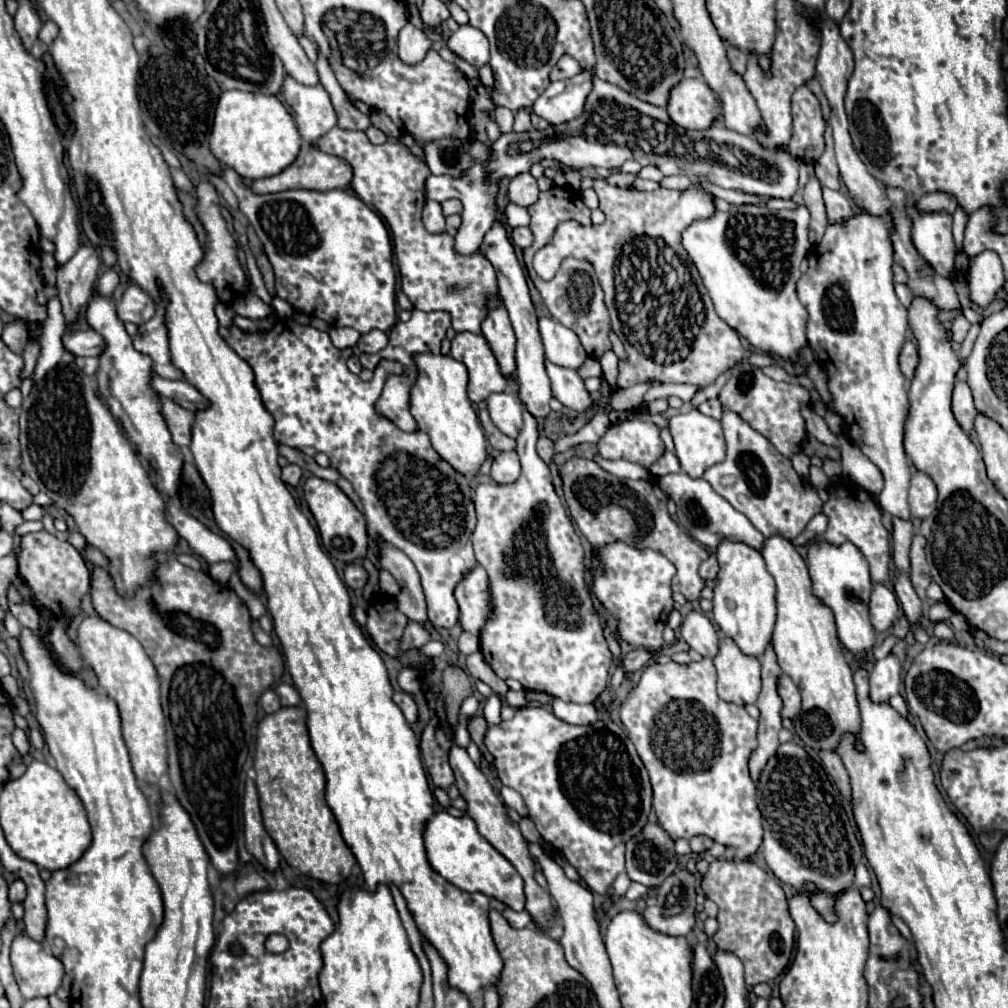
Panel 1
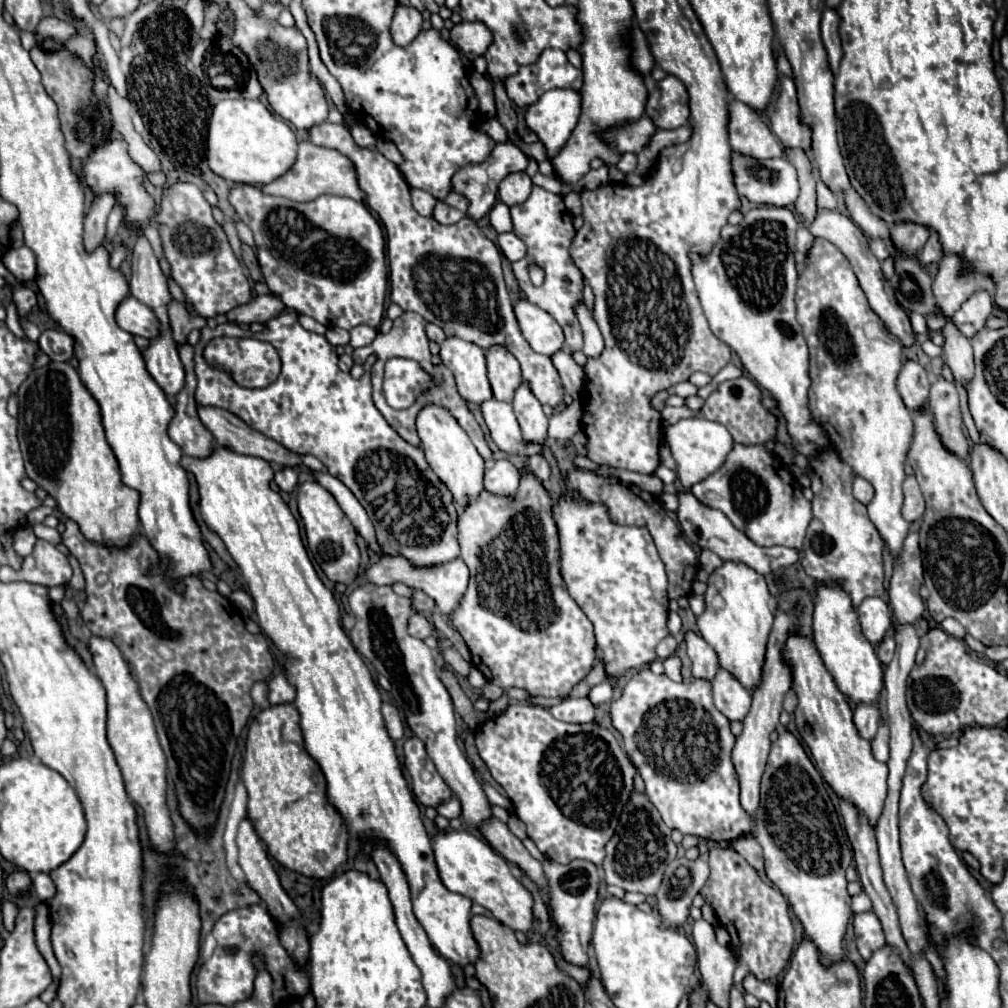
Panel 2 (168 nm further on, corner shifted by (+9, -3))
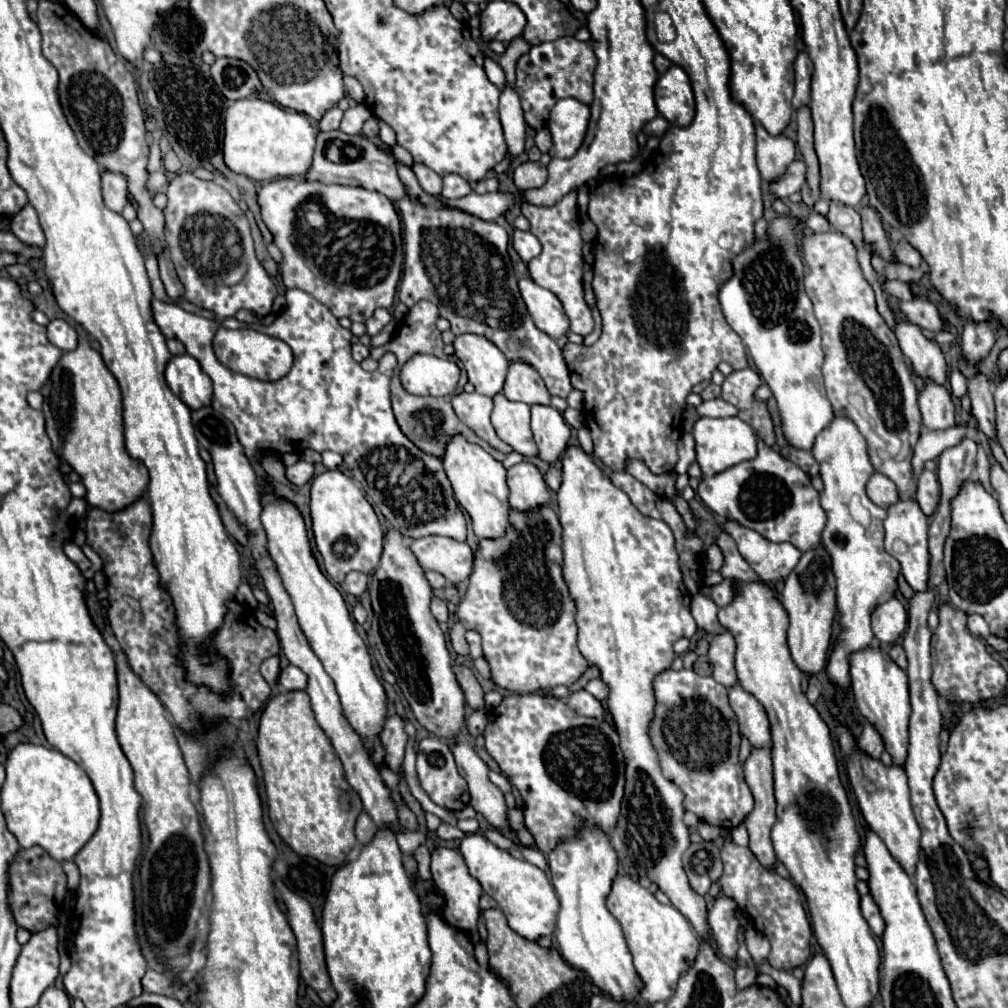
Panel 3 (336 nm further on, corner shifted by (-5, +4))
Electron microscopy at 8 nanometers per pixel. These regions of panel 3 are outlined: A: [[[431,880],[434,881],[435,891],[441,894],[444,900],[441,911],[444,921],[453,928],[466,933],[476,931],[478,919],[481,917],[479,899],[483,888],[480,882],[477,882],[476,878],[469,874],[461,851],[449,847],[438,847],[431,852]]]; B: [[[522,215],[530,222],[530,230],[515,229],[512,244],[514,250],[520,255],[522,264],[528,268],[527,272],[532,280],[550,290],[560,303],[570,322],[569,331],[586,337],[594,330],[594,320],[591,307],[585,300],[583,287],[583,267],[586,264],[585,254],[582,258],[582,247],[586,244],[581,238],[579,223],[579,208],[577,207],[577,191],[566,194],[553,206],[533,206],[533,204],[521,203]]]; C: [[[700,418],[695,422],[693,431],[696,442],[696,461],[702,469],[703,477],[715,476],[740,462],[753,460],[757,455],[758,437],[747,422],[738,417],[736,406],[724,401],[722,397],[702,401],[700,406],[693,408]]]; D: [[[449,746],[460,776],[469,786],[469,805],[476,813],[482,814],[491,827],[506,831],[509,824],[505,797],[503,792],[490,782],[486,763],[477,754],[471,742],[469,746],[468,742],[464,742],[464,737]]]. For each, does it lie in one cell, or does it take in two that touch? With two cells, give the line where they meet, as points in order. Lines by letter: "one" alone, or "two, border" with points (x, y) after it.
A: one
B: two, border (528, 231), (537, 239), (541, 249), (525, 265)
C: two, border (736, 415), (718, 417), (700, 417)
D: one

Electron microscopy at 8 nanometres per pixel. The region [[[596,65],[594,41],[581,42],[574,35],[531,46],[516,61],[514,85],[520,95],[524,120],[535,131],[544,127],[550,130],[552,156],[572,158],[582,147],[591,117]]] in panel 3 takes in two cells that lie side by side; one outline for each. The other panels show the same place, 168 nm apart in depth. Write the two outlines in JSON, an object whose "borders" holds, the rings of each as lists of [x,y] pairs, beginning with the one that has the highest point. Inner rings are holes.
{"borders":[[[[574,35],[531,46],[516,61],[515,88],[521,99],[524,120],[535,131],[547,127],[549,114],[563,98],[575,98],[590,107],[594,98],[594,71],[597,59],[593,40],[580,41]]],[[[563,98],[554,105],[547,124],[553,140],[552,156],[575,156],[584,142],[590,117],[591,108],[575,98]]]]}

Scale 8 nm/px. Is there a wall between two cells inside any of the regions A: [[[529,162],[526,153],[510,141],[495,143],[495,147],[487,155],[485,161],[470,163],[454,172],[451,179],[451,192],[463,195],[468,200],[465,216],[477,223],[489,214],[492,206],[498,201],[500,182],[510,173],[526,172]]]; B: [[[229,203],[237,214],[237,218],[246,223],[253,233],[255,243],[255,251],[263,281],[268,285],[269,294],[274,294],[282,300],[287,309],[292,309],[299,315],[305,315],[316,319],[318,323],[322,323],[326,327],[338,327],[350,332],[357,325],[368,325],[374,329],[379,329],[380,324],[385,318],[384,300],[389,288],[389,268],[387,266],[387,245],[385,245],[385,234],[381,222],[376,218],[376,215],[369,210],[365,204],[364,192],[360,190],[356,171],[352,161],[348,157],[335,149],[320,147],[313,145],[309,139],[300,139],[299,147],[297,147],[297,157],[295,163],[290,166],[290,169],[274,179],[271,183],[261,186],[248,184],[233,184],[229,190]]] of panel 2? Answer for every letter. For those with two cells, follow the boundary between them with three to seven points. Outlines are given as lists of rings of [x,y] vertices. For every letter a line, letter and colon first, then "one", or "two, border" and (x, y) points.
A: one
B: two, border (260, 186), (266, 194), (292, 200), (307, 201), (329, 193), (364, 202)

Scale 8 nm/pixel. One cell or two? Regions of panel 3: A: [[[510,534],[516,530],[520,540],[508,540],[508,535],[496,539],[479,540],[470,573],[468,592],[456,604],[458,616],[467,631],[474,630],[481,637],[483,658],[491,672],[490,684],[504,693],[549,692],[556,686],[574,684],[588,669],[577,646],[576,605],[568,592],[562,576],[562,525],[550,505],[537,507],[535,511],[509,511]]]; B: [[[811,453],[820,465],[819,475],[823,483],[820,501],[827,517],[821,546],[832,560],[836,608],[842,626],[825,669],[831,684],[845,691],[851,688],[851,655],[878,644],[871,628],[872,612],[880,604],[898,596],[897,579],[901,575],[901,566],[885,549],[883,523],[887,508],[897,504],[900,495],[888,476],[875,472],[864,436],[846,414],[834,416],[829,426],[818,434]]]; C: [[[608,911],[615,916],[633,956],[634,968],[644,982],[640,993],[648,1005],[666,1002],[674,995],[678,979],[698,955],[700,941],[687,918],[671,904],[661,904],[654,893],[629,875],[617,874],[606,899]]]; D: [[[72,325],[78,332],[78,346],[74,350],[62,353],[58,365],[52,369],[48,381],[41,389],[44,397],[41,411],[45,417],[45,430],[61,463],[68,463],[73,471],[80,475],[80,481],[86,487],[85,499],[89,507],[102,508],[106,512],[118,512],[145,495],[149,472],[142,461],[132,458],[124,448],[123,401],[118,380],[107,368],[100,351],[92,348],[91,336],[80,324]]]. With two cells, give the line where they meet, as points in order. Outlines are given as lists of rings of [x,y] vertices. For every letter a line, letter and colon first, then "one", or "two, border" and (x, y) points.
A: one
B: two, border (875, 473), (868, 479), (865, 491), (877, 505), (886, 509)
C: one
D: one

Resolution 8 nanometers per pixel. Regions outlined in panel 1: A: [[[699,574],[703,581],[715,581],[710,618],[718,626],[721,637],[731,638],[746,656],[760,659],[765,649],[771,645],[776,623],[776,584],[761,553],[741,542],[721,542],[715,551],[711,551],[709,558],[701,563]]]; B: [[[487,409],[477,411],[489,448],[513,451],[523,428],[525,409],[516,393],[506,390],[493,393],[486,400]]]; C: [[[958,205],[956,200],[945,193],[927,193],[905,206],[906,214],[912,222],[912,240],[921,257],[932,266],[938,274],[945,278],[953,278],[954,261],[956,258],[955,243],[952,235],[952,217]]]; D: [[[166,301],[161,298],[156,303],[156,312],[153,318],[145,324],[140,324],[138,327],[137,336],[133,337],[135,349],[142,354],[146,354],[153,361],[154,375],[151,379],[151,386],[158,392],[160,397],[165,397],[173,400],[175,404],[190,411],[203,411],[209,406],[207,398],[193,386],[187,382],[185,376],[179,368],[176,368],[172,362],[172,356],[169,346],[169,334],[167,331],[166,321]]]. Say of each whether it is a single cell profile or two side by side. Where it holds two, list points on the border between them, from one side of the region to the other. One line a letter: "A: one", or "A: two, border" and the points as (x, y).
A: two, border (715, 551), (719, 567), (714, 579)
B: two, border (487, 408), (492, 423), (500, 431), (515, 439)
C: two, border (911, 203), (920, 211), (926, 213), (943, 211), (949, 215)
D: two, border (154, 375), (158, 374), (169, 379), (184, 379)

